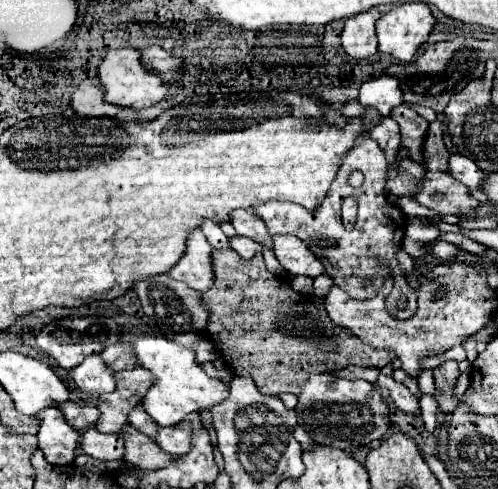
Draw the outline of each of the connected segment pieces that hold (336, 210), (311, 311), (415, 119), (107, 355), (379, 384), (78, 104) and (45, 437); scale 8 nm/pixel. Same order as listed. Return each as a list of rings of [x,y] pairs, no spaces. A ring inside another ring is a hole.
[[[360,134],[354,146],[342,156],[338,176],[316,210],[306,210],[300,204],[278,202],[278,200],[256,204],[252,210],[264,220],[270,234],[298,236],[308,246],[308,250],[312,250],[312,254],[322,262],[324,274],[328,274],[334,280],[334,284],[346,290],[352,298],[360,300],[372,298],[382,290],[382,284],[386,282],[384,278],[386,270],[392,272],[394,280],[398,272],[402,272],[396,262],[394,238],[398,234],[398,246],[400,246],[404,238],[406,216],[402,216],[400,208],[392,206],[384,196],[384,166],[386,158],[378,142],[372,140],[368,134]],[[352,170],[360,170],[364,174],[364,184],[358,190],[348,184],[348,174]],[[346,198],[354,198],[358,202],[358,218],[352,230],[346,230],[340,218],[340,206]],[[366,276],[372,276],[372,286],[364,290],[362,278]]]
[[[232,248],[214,250],[212,252],[212,270],[214,270],[214,286],[202,294],[202,304],[210,312],[208,320],[208,338],[216,344],[216,348],[226,362],[232,362],[234,376],[250,376],[256,382],[256,388],[262,394],[280,394],[290,392],[298,394],[300,386],[308,380],[308,376],[316,372],[328,372],[336,368],[346,368],[350,364],[356,366],[376,366],[382,368],[392,362],[394,354],[386,350],[376,350],[372,346],[364,346],[362,340],[342,326],[336,326],[326,310],[312,304],[310,296],[302,296],[292,290],[288,280],[284,282],[266,270],[262,254],[254,254],[252,260],[242,258]]]
[[[406,106],[392,108],[390,116],[400,126],[400,146],[408,150],[408,156],[412,160],[420,162],[420,142],[424,140],[424,134],[428,132],[428,122]]]
[[[118,342],[118,344],[108,346],[106,350],[100,352],[100,358],[114,372],[118,372],[118,370],[130,370],[132,366],[138,364],[136,362],[136,356],[132,354],[130,344],[124,344],[124,342]]]
[[[380,374],[378,380],[376,380],[376,388],[380,390],[388,390],[390,398],[394,400],[396,408],[406,412],[406,414],[420,414],[420,404],[418,404],[418,398],[400,382],[396,382],[392,376],[384,376]]]
[[[86,78],[74,90],[70,108],[80,116],[116,116],[122,108],[104,102],[98,78]]]
[[[44,408],[38,412],[38,418],[38,448],[44,452],[44,458],[54,466],[70,464],[74,460],[80,434],[64,420],[58,408]]]

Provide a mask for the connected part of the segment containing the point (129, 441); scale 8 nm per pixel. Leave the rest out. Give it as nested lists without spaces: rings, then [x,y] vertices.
[[[130,424],[122,428],[120,436],[124,438],[124,460],[136,468],[156,470],[156,468],[172,462],[172,458],[176,458],[172,454],[164,454],[156,446],[156,442],[152,442],[152,438],[140,434]]]

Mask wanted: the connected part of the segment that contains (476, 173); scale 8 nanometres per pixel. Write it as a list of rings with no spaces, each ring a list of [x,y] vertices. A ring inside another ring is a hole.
[[[448,152],[448,172],[468,188],[480,188],[482,170],[470,158],[458,152]]]

